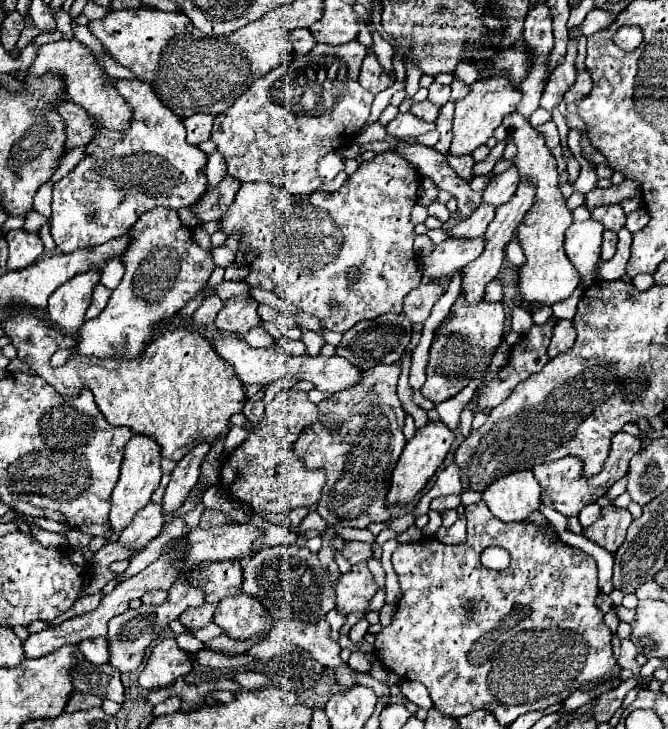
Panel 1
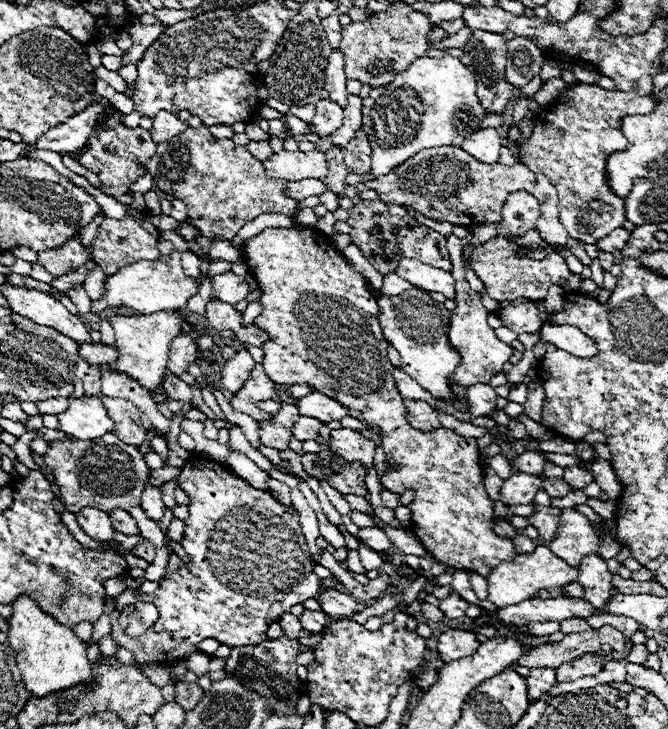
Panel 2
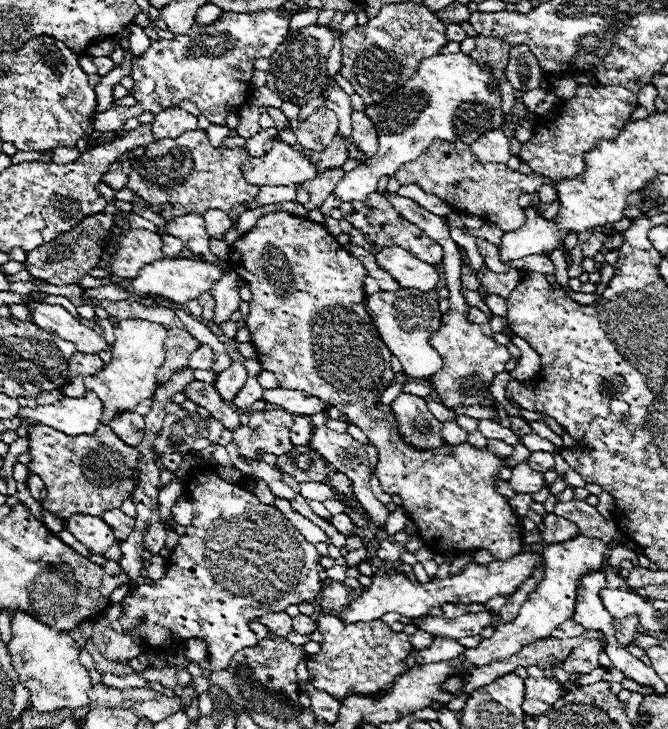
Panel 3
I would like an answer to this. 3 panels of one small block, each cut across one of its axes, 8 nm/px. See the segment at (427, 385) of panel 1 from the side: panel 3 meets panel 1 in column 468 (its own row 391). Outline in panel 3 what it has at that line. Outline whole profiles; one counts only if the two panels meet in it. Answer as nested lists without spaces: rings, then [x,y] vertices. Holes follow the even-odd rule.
[[[278,210],[260,216],[256,220],[256,226],[242,234],[230,246],[228,264],[248,284],[252,292],[246,326],[252,334],[256,358],[262,362],[262,368],[274,372],[278,386],[304,390],[310,396],[316,396],[336,406],[348,418],[348,422],[354,422],[364,430],[364,434],[376,446],[378,452],[376,476],[380,480],[380,488],[386,494],[398,494],[402,498],[406,516],[418,526],[418,536],[432,552],[458,554],[466,550],[484,548],[494,556],[494,560],[508,560],[520,554],[520,518],[512,512],[510,502],[496,490],[498,472],[506,466],[506,460],[494,456],[486,448],[476,450],[470,444],[444,444],[436,450],[418,452],[414,448],[408,448],[398,436],[390,406],[374,408],[376,396],[384,392],[394,380],[394,372],[390,368],[392,352],[380,340],[372,318],[366,312],[366,294],[362,284],[368,274],[364,264],[356,256],[346,252],[322,224]]]

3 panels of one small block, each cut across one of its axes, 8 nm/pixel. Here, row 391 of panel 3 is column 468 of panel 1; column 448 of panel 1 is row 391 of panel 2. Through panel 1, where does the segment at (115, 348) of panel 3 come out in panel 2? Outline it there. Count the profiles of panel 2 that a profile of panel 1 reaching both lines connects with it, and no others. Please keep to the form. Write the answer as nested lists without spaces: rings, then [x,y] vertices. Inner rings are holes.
[[[156,312],[156,314],[142,314],[142,316],[110,316],[110,326],[116,332],[116,348],[118,348],[118,360],[116,360],[116,372],[122,372],[136,380],[146,390],[154,392],[160,382],[164,368],[168,364],[168,350],[170,342],[180,334],[182,318],[178,312]]]

